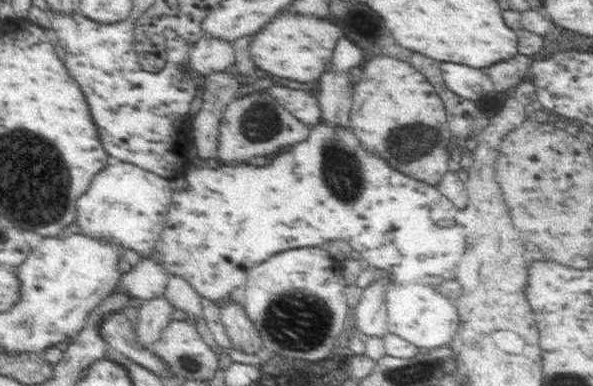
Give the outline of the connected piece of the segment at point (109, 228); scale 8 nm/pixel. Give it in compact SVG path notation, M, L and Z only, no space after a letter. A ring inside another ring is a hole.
M116 163L108 165L96 177L92 179L88 191L76 200L75 230L83 235L90 236L96 240L104 240L110 244L116 244L123 250L134 250L142 255L151 255L155 245L166 224L166 215L169 205L172 203L172 194L175 192L175 180L160 176L160 174L146 171L131 163Z

